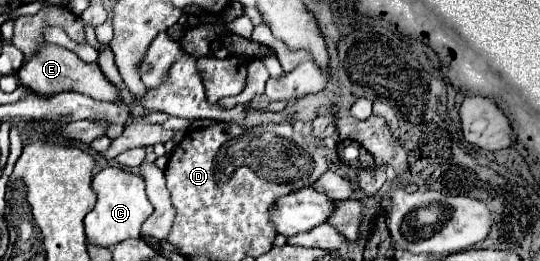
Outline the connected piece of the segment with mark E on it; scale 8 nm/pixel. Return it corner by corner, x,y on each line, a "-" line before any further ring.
44,43
40,45
40,49
32,55
32,59
18,71
20,81
24,81
24,85
28,85
30,89
34,89
36,93
62,93
62,91
78,91
84,93
92,99
100,99
100,101
120,101
116,87
106,81
106,77
102,75
100,67
94,63
84,63
78,59
76,53
62,49
54,43

